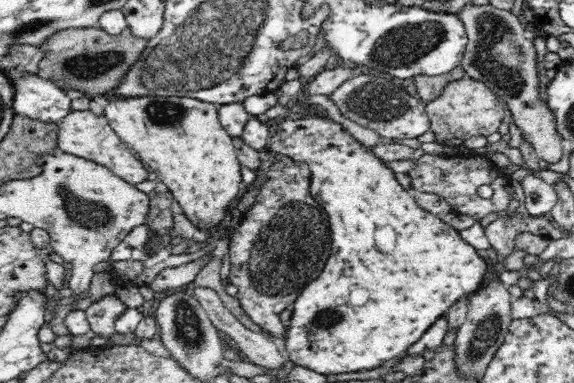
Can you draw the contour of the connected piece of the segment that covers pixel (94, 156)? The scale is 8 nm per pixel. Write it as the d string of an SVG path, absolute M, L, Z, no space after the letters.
M90 109L74 110L62 118L57 134L57 146L63 152L91 160L110 168L115 175L123 178L132 185L141 187L147 182L149 169L133 155L128 147L111 128L107 117L97 115Z

